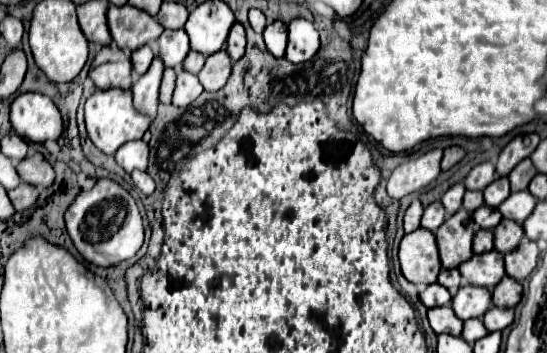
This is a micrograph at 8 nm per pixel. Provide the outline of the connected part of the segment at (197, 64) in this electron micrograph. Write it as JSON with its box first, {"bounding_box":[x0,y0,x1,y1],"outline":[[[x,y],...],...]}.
{"bounding_box":[183,51,207,75],"outline":[[[189,51],[189,55],[187,55],[185,61],[183,61],[183,67],[185,67],[185,69],[191,69],[191,73],[197,75],[197,73],[203,69],[205,59],[207,59],[207,55],[197,53],[197,51]]]}

